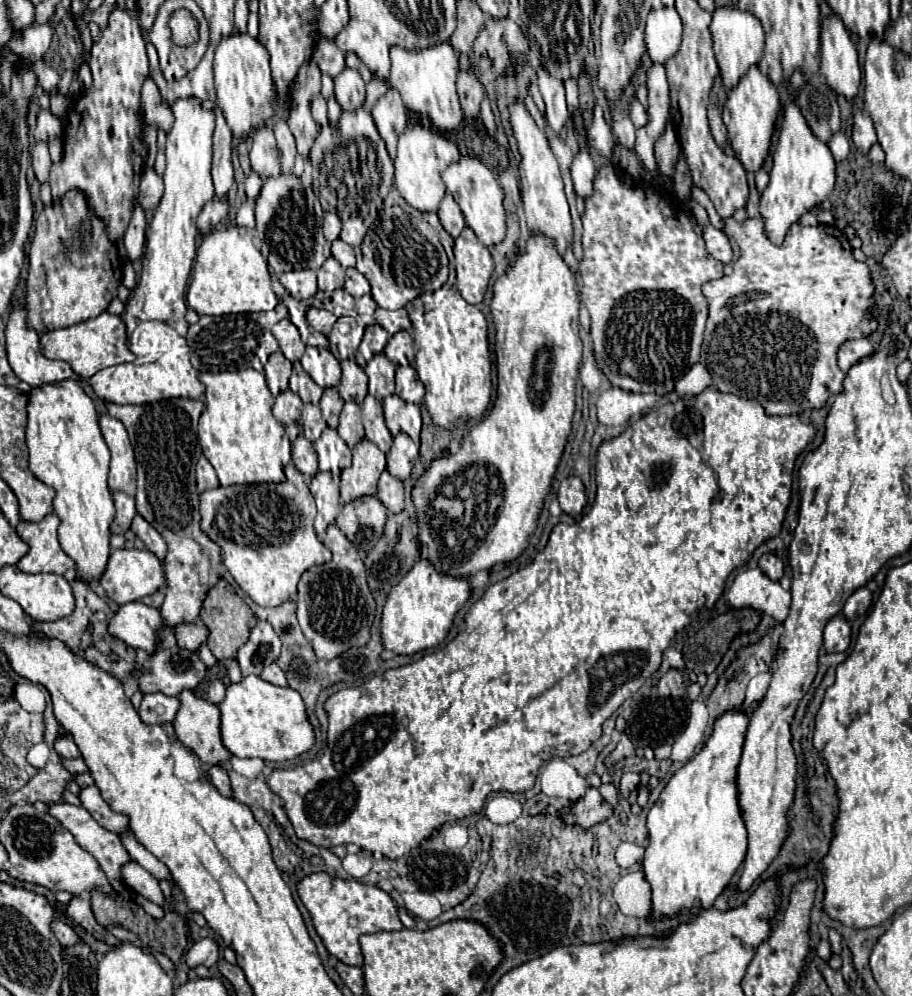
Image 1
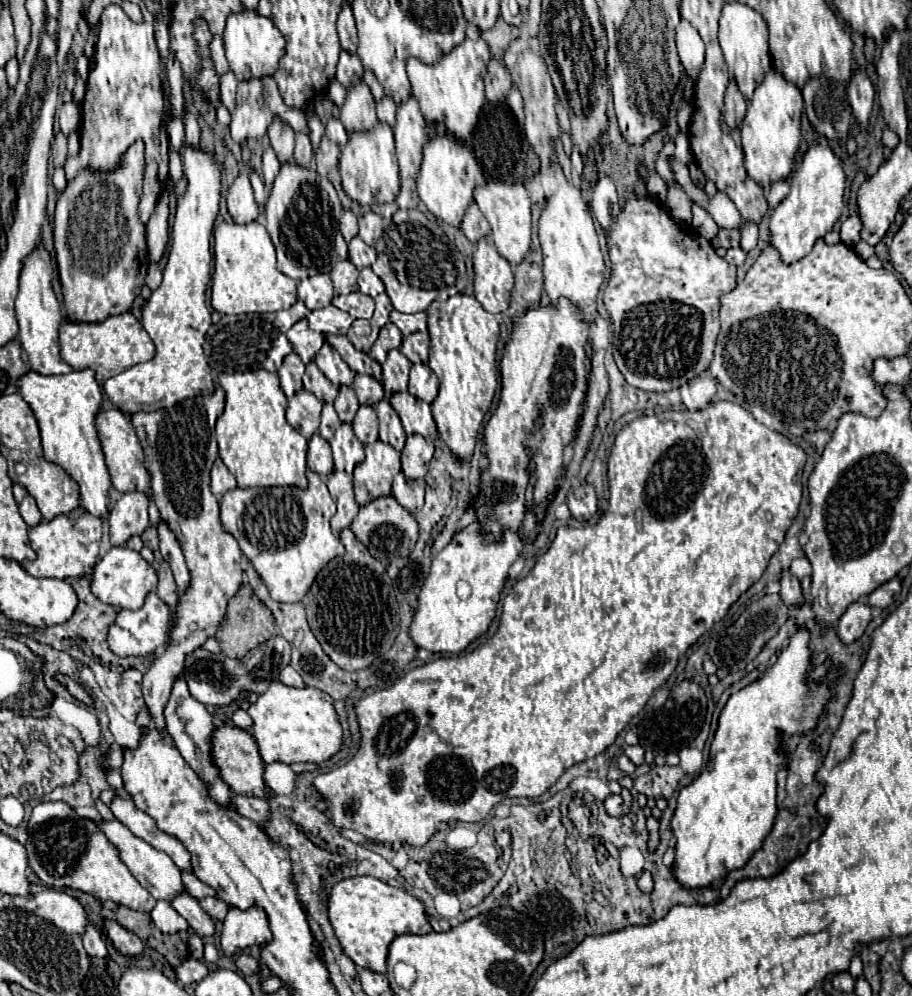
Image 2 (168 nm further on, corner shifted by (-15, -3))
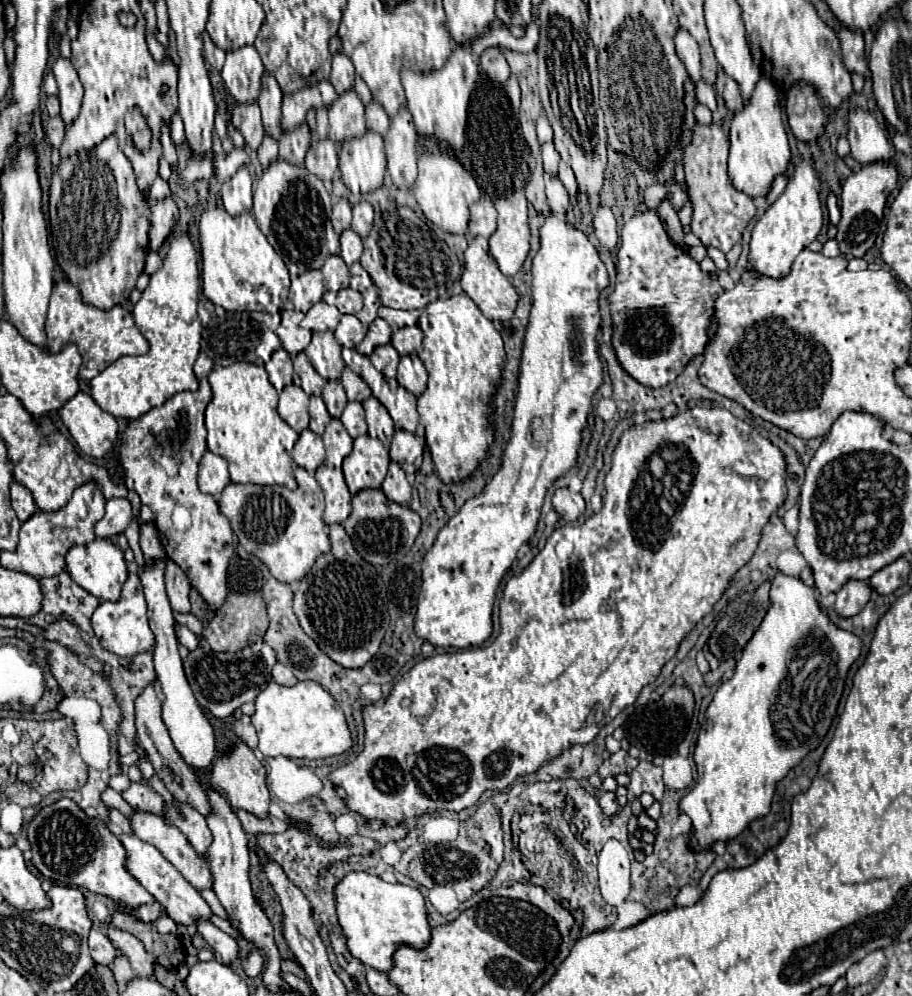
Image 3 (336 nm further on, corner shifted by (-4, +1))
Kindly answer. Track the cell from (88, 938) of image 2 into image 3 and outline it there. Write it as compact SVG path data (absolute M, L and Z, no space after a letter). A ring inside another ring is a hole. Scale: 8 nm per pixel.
M93 928L89 932L89 950L91 950L91 958L97 964L107 964L109 966L113 962L113 958L117 956L117 950L109 942L109 938L103 932L99 932L97 928Z

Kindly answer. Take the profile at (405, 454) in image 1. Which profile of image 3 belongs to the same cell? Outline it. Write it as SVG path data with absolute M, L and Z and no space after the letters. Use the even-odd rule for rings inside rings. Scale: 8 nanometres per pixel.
M395 430L395 436L391 440L391 460L405 470L409 482L413 482L415 472L421 466L421 456L423 444L419 444L413 434L407 430Z

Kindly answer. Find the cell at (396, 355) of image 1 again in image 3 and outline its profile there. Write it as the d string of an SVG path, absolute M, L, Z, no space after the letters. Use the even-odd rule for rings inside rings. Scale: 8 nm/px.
M418 325L405 326L391 336L391 346L399 352L400 361L403 356L417 354L422 350L423 332Z

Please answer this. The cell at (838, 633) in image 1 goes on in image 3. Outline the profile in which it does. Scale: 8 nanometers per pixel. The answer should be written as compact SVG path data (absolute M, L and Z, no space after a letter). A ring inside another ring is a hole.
M847 582L839 592L837 592L837 600L835 600L835 612L841 618L853 618L857 616L869 596L871 596L871 586L867 582Z

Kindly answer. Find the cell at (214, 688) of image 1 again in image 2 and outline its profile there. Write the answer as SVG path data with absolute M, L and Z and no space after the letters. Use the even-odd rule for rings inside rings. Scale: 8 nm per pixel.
M236 710L234 716L232 716L232 722L236 728L242 728L242 730L252 730L252 718L248 716L246 710Z

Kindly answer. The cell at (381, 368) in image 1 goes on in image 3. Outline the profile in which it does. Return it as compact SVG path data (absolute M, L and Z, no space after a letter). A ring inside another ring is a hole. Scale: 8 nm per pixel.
M391 344L377 346L377 350L375 350L369 358L371 358L371 364L373 364L381 374L385 374L387 378L395 378L397 364L399 364L399 354L397 354L397 350L395 350Z

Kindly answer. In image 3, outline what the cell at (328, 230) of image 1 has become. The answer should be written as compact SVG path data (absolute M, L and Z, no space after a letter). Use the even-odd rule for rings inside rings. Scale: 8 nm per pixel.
M341 198L333 204L333 214L331 214L331 224L335 228L337 234L341 234L343 230L347 230L351 226L351 204Z

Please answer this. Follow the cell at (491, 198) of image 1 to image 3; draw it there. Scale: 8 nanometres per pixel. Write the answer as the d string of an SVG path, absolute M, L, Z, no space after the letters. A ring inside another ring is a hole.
M523 192L493 200L497 210L497 230L489 238L489 250L505 276L513 276L529 252L527 200Z

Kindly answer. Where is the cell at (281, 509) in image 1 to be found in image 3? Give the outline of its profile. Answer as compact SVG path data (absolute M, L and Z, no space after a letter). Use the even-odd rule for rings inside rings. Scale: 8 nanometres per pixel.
M295 468L297 490L287 490L285 486L257 486L257 484L227 484L219 498L219 512L231 522L231 528L239 544L255 558L259 558L271 572L271 576L283 584L301 580L317 560L317 556L331 550L329 526L323 522L323 490L319 488L315 476L303 468Z

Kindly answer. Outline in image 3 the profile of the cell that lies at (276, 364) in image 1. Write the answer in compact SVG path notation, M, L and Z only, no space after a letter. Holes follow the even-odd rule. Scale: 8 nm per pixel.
M281 348L277 352L273 352L271 360L265 364L269 381L277 392L281 392L287 384L292 383L293 376L293 362L291 356Z

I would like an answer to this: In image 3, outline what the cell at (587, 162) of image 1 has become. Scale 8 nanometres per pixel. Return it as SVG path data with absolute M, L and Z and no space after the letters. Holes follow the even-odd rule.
M601 202L593 206L593 228L595 236L601 246L607 250L615 250L617 246L617 226L615 226L615 216L611 208L603 206Z

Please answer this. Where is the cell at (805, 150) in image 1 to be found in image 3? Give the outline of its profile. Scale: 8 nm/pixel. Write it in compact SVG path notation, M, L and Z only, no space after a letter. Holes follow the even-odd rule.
M801 160L795 164L785 192L765 210L765 214L757 220L751 236L751 252L749 252L749 264L765 276L771 278L783 278L789 274L789 268L797 254L807 248L823 226L823 208L821 208L821 180L815 170L815 160Z

